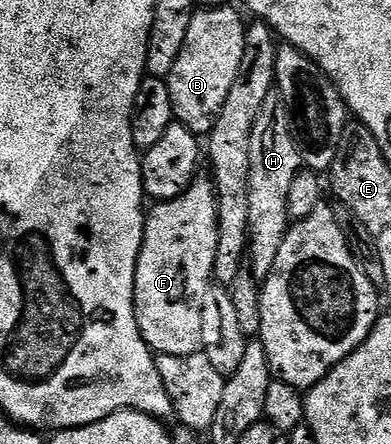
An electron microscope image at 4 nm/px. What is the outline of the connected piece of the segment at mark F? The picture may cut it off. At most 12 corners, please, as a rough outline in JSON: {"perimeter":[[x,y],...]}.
{"perimeter":[[213,180],[149,210],[134,314],[155,354],[203,348]]}

